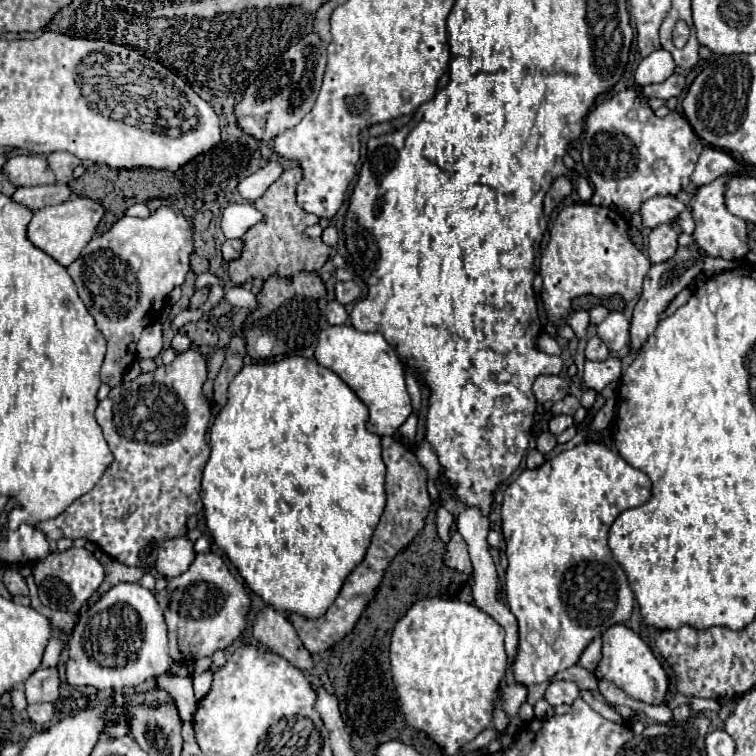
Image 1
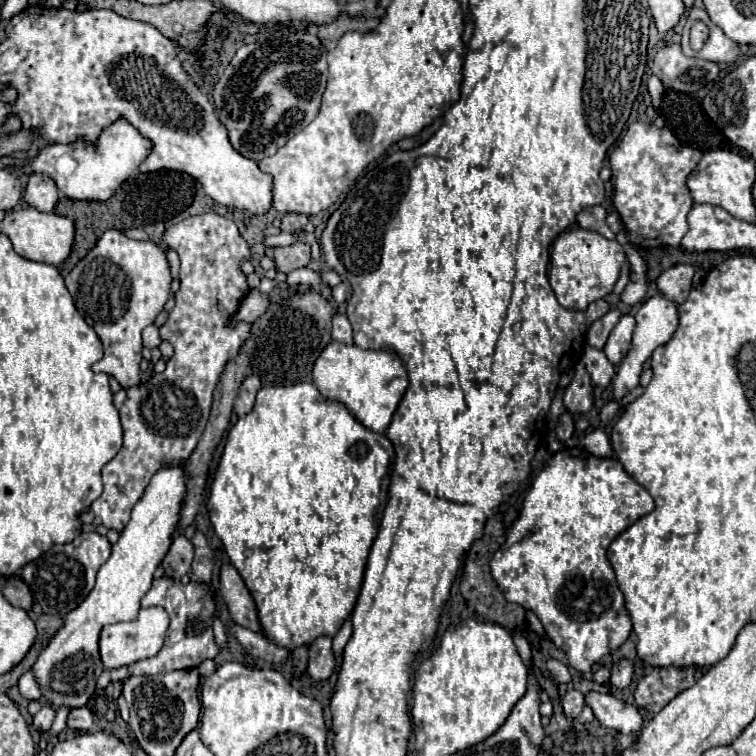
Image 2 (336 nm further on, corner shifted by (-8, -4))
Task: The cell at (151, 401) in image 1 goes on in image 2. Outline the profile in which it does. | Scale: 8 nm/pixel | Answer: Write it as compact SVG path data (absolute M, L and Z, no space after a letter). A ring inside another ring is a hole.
M214 212L190 216L166 228L162 234L162 242L168 248L174 248L180 256L180 290L176 292L176 306L172 308L166 324L160 328L160 338L168 340L174 346L174 356L166 362L166 370L162 374L154 374L144 384L126 390L122 388L118 394L114 394L114 406L120 412L120 422L124 430L124 444L120 452L102 468L104 492L92 502L90 510L82 514L84 524L102 524L106 528L116 528L118 532L122 532L122 528L128 524L130 510L140 500L152 474L166 464L178 464L186 460L196 448L210 416L212 392L218 384L218 378L224 372L228 360L232 360L240 352L242 344L250 338L252 328L252 324L248 322L232 320L242 298L248 292L246 274L240 270L240 264L242 260L252 260L252 248L240 236L236 224L230 218Z

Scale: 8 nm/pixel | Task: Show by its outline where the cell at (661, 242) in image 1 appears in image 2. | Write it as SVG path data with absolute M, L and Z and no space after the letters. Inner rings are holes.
M678 264L660 274L660 278L656 280L658 292L668 300L672 300L674 304L682 304L690 294L692 276L694 276L694 266Z

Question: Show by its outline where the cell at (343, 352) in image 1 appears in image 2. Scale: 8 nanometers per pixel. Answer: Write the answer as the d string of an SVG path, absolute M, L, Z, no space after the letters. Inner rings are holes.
M330 342L312 368L312 382L324 398L344 404L362 426L384 434L408 388L408 374L400 358L388 350L362 350L358 346Z

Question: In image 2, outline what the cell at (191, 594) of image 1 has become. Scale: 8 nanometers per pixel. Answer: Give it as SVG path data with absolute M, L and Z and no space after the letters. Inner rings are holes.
M168 576L156 578L152 582L150 592L142 598L142 608L148 606L162 606L170 616L170 628L166 632L164 644L154 658L138 660L128 666L128 672L134 676L148 676L148 674L164 674L180 668L196 668L206 658L216 658L218 646L212 636L212 618L216 610L214 596L210 594L208 586L200 582L183 584L180 580L172 580Z

